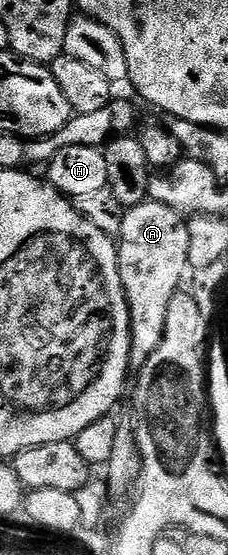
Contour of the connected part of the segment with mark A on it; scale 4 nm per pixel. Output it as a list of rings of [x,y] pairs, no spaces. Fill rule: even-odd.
[[[151,199],[126,211],[117,246],[119,278],[129,307],[131,330],[130,365],[139,370],[159,350],[167,330],[167,310],[171,310],[171,298],[178,295],[184,267],[189,266],[187,242],[189,220],[171,206],[163,206]]]

